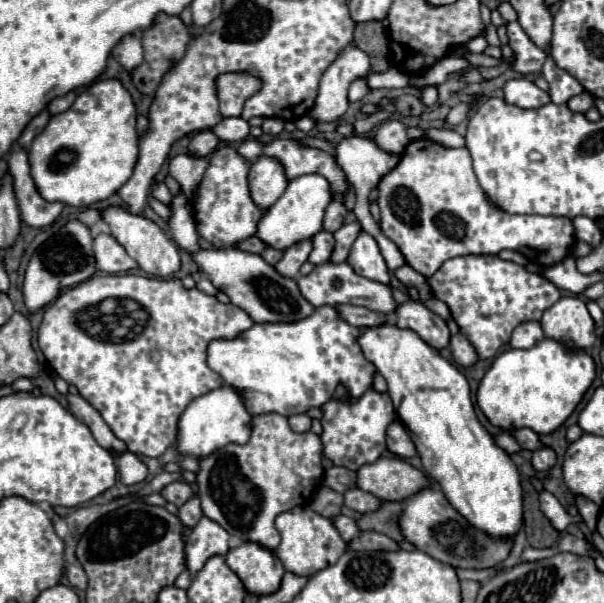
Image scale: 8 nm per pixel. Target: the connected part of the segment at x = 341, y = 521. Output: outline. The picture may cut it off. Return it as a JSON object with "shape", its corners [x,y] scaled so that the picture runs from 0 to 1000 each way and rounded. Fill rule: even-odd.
{"shape":[[[561,854],[561,857],[555,857],[555,861],[551,861],[551,867],[555,867],[555,874],[558,874],[558,881],[565,884],[565,891],[568,891],[568,897],[571,897],[571,900],[581,900],[581,897],[584,897],[584,894],[591,894],[591,891],[594,891],[594,884],[598,884],[598,877],[594,877],[591,864],[588,864],[588,861],[581,861],[581,857]]]}

